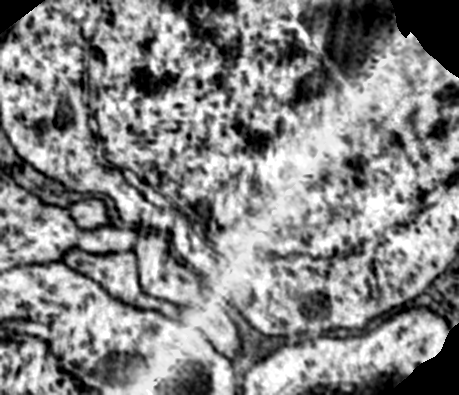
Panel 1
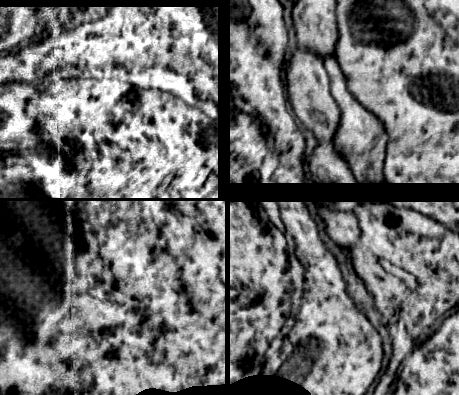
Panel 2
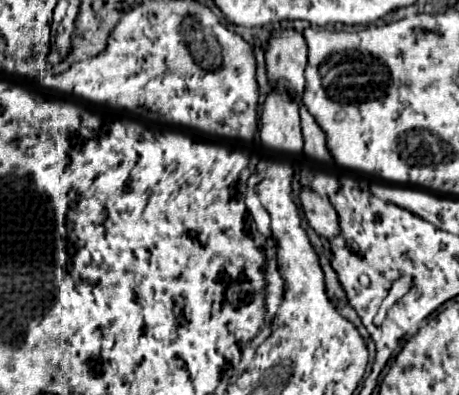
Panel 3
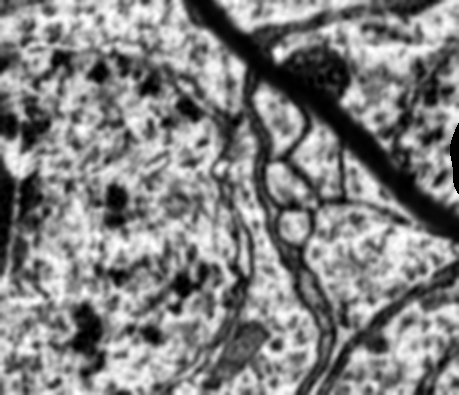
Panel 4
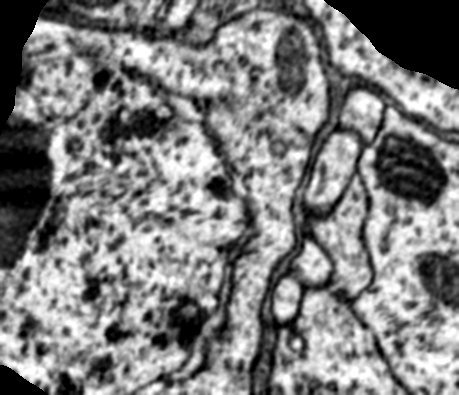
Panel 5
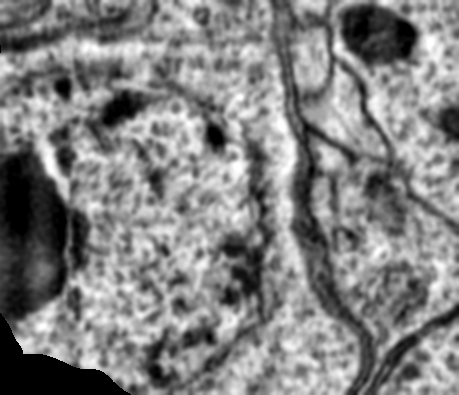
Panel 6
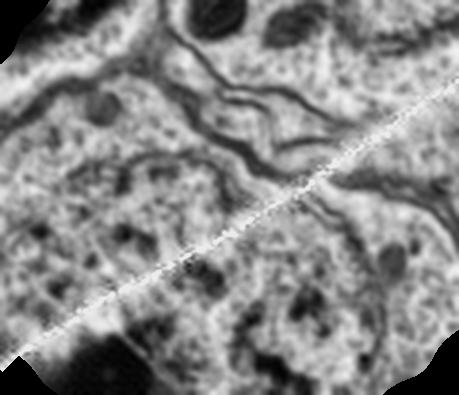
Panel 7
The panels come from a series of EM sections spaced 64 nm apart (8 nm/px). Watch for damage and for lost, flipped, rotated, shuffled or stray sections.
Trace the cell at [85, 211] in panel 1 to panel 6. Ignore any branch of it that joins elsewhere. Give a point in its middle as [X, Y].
[319, 195]

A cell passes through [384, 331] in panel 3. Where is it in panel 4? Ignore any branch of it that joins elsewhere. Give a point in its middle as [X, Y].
[369, 262]

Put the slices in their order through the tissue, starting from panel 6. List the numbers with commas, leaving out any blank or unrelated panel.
6, 5, 3, 2, 4, 7, 1

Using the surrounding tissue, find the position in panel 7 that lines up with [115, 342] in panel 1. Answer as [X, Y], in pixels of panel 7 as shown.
[289, 55]

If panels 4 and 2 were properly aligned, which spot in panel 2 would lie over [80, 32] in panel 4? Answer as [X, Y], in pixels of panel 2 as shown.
[111, 55]

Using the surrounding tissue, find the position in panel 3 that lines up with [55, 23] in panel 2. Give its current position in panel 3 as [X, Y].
[43, 56]

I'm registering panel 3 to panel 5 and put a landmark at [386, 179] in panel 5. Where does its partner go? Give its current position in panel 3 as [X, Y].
[332, 95]

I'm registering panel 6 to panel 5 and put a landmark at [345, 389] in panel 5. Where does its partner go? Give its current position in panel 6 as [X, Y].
[415, 264]

